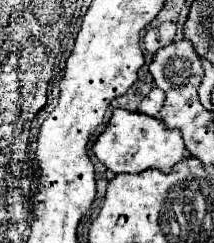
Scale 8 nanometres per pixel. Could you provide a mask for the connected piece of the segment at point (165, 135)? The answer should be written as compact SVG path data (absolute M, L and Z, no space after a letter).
M113 110L113 116L101 136L93 142L93 154L115 174L139 174L147 168L157 168L165 174L171 172L175 164L185 160L187 150L179 130L169 130L157 118L151 118L141 112L127 112L127 110Z

